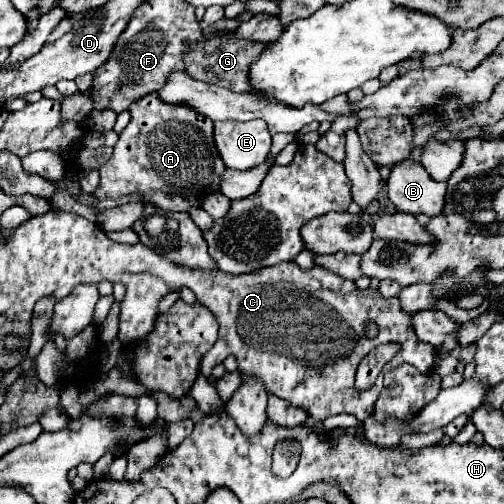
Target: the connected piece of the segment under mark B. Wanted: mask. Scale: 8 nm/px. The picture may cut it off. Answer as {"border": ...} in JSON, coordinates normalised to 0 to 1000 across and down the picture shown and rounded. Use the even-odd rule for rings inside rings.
{"border":[[[802,317],[778,329],[766,357],[774,401],[810,425],[869,429],[881,413],[881,361],[861,361],[853,345],[821,317]]]}

